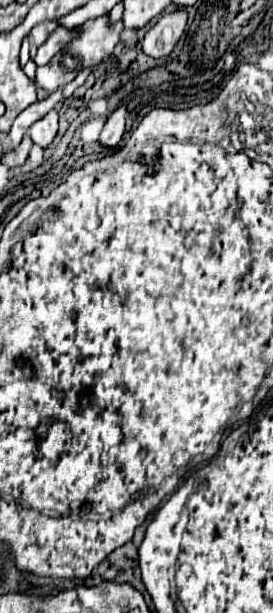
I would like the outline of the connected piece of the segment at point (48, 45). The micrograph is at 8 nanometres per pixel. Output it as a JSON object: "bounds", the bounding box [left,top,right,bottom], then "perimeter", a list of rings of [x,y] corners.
{"bounds":[32,26,74,66],"perimeter":[[[58,26],[58,28],[50,34],[50,38],[38,48],[36,56],[32,58],[32,60],[36,62],[36,66],[44,66],[44,64],[48,64],[48,60],[50,60],[54,54],[58,54],[58,52],[64,48],[64,44],[66,44],[72,36],[74,36],[72,30],[66,30],[66,28]]]}

